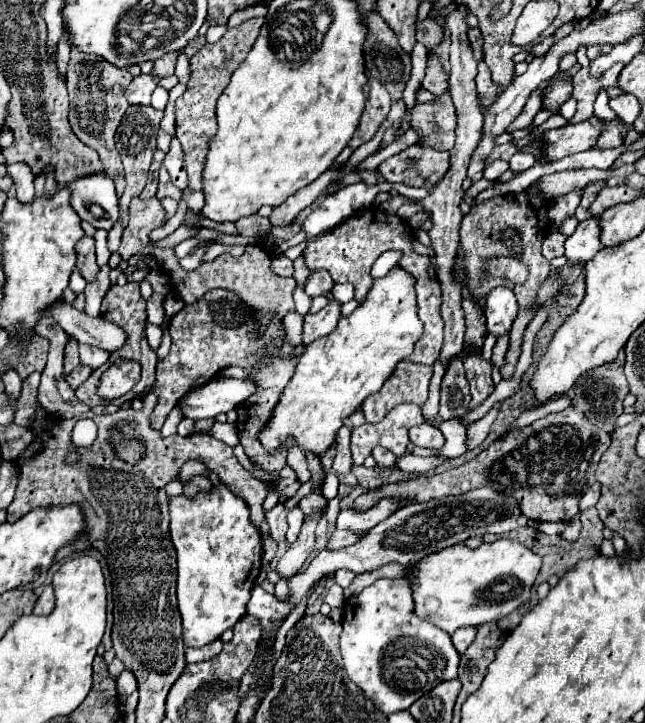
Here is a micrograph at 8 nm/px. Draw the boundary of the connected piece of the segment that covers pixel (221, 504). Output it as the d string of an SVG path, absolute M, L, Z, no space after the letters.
M225 485L195 499L171 497L171 541L177 549L177 601L183 619L183 643L203 647L235 627L247 613L247 601L261 571L261 533L249 519L249 507Z

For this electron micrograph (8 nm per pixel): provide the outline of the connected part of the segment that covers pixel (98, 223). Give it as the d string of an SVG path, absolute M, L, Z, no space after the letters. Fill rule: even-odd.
M105 173L77 177L73 183L67 183L67 187L71 189L71 207L93 227L109 231L119 219L119 197L115 193L113 181ZM93 203L103 209L103 217L93 217Z

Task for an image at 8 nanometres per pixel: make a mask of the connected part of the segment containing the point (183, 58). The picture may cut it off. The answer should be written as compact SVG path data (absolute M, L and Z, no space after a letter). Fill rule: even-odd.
M179 55L179 57L177 57L175 75L179 77L181 83L187 83L187 81L189 81L189 73L191 73L191 69L189 69L189 57L187 57L187 55Z

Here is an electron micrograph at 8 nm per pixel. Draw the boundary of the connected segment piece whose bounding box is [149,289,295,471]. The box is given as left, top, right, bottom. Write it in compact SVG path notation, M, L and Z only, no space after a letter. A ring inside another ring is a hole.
M213 289L193 305L185 305L171 317L171 351L157 365L157 397L159 403L151 413L151 429L161 429L169 411L179 399L191 389L209 383L225 367L247 369L249 381L257 383L257 391L245 401L249 405L237 407L237 433L245 447L247 457L263 471L281 471L285 467L285 453L269 455L257 439L257 433L267 423L273 405L279 401L285 385L293 377L295 369L295 347L285 341L285 327L279 317L259 317L255 311L241 301L239 295L227 289Z

